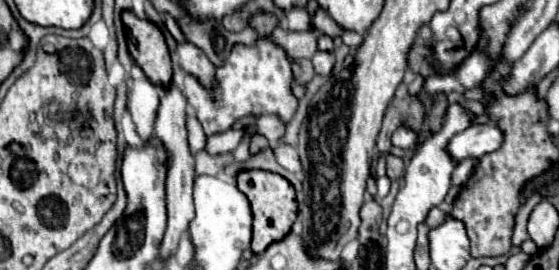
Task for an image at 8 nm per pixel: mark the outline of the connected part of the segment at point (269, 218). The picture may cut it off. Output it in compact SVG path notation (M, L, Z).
M243 170L237 178L239 190L249 198L251 210L253 210L253 240L251 250L253 254L261 254L269 244L283 240L297 218L297 200L295 200L295 188L289 180L275 172L265 170Z

